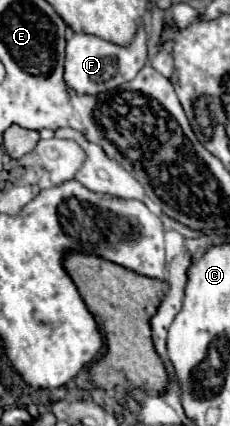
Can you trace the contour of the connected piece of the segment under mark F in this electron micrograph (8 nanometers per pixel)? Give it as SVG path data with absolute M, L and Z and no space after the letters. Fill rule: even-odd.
M140 27L130 47L118 47L96 35L76 33L66 43L66 63L64 63L64 83L78 95L98 95L110 91L126 81L132 81L138 71L146 65L146 35Z

